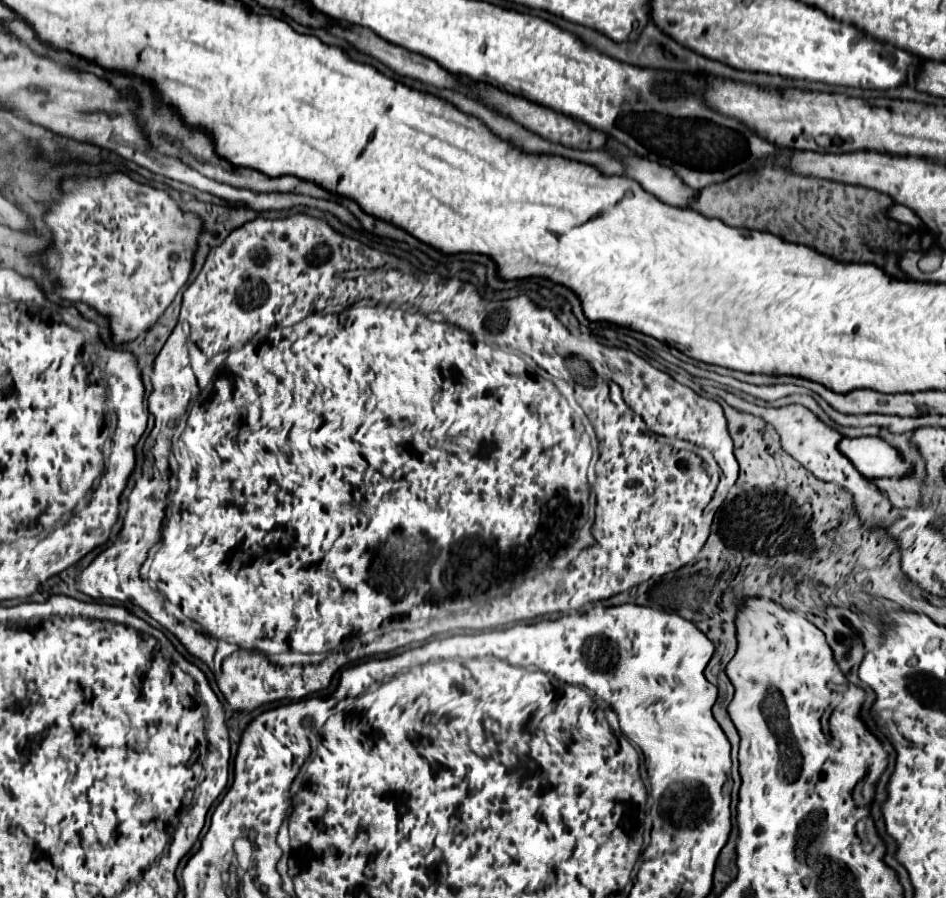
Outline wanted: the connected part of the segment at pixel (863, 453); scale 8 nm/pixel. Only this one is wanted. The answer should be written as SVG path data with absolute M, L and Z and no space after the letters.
M843 437L839 451L869 479L899 479L911 473L911 463L887 441L879 437Z

